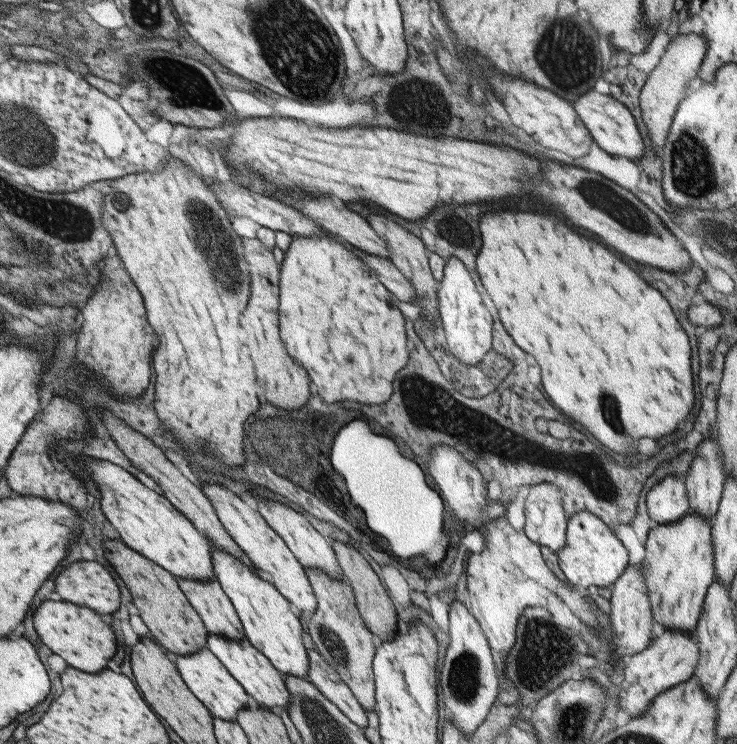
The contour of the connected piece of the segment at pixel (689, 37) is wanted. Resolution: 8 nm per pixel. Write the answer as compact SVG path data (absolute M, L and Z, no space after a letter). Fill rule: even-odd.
M692 33L676 34L674 38L667 43L666 50L659 59L658 65L646 75L646 80L638 96L642 121L651 139L651 144L655 146L657 152L663 150L671 118L673 118L673 114L677 110L679 101L686 95L691 80L697 79L698 70L707 48L703 35L697 36L697 34Z

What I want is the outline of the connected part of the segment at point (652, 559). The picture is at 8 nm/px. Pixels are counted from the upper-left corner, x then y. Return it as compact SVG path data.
M686 514L673 523L656 524L647 532L645 556L640 562L654 624L689 634L696 627L707 588L714 582L715 556L711 548L711 523Z

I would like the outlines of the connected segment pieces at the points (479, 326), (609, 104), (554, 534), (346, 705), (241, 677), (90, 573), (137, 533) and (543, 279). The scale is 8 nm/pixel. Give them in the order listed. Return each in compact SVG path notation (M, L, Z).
M451 257L445 262L445 270L439 281L439 320L445 332L445 340L453 356L457 356L465 364L475 364L483 358L483 354L491 350L491 328L493 317L483 305L481 296L471 281L471 276L463 261Z
M595 90L581 95L577 102L573 103L574 111L582 119L582 123L591 128L591 136L595 136L595 142L599 144L599 148L609 156L621 156L633 160L633 158L641 158L643 156L643 143L639 134L636 122L621 102L612 98L611 95L603 95Z
M542 482L529 487L523 503L523 533L534 544L554 552L566 545L567 514L561 498L554 484Z
M314 649L309 651L310 671L307 672L307 680L314 684L320 693L327 700L330 700L341 712L343 712L351 721L354 721L359 728L365 728L367 720L363 708L357 702L357 699L349 692L349 687L339 680L337 672L333 666L327 664L322 656L319 656Z
M209 635L206 647L221 661L231 676L252 696L257 705L272 710L281 710L290 702L290 693L287 692L284 676L270 663L261 652L251 646L247 640L242 642L228 639L219 635Z
M75 562L57 578L63 600L111 614L121 606L121 588L113 574L99 562Z
M84 456L78 458L78 466L91 474L102 496L103 513L127 546L154 560L177 578L199 582L215 580L209 540L164 494L157 494L144 482L139 482L131 470L108 460Z
M497 210L483 214L479 220L479 232L481 232L481 250L475 256L475 266L480 280L483 280L483 288L487 288L487 294L495 304L499 304L499 322L507 330L507 334L513 338L513 342L527 354L531 354L537 360L537 366L541 368L541 384L545 390L545 397L551 398L552 406L557 406L563 414L569 414L575 422L583 424L603 446L611 448L617 454L633 454L635 444L639 438L659 438L677 428L681 420L685 420L687 412L693 406L693 376L689 366L689 342L687 335L677 324L669 304L665 298L649 288L625 262L621 262L613 252L609 252L605 246L597 244L591 238L585 238L571 230L563 220L543 214L543 212L531 212L531 210Z

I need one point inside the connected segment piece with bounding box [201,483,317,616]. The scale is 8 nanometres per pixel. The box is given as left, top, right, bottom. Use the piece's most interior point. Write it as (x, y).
(269, 556)

